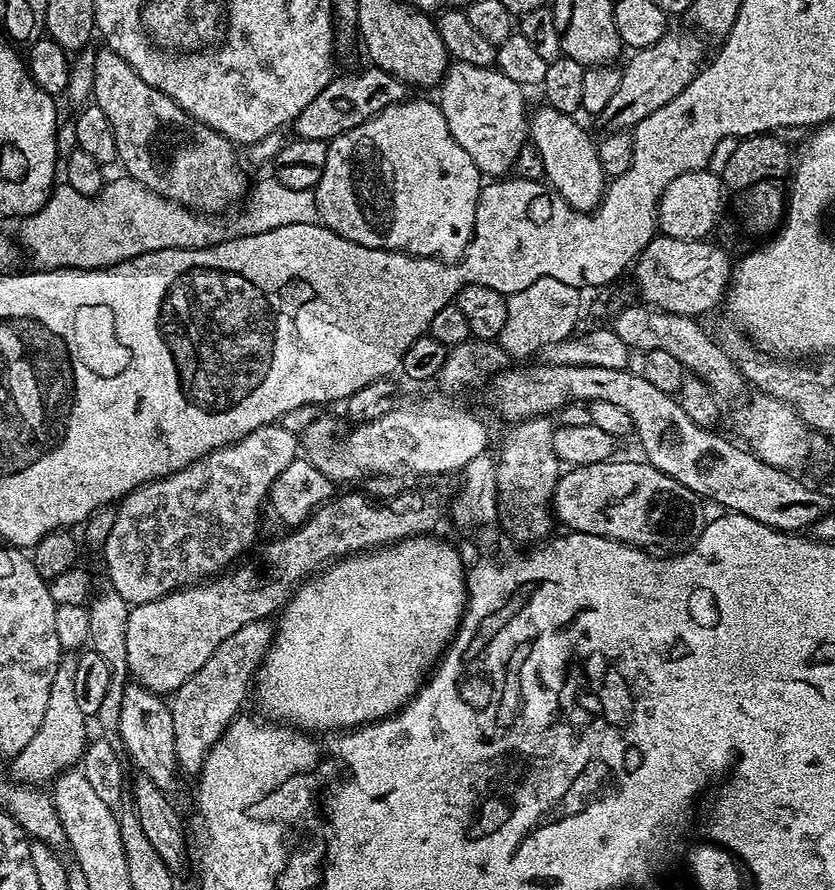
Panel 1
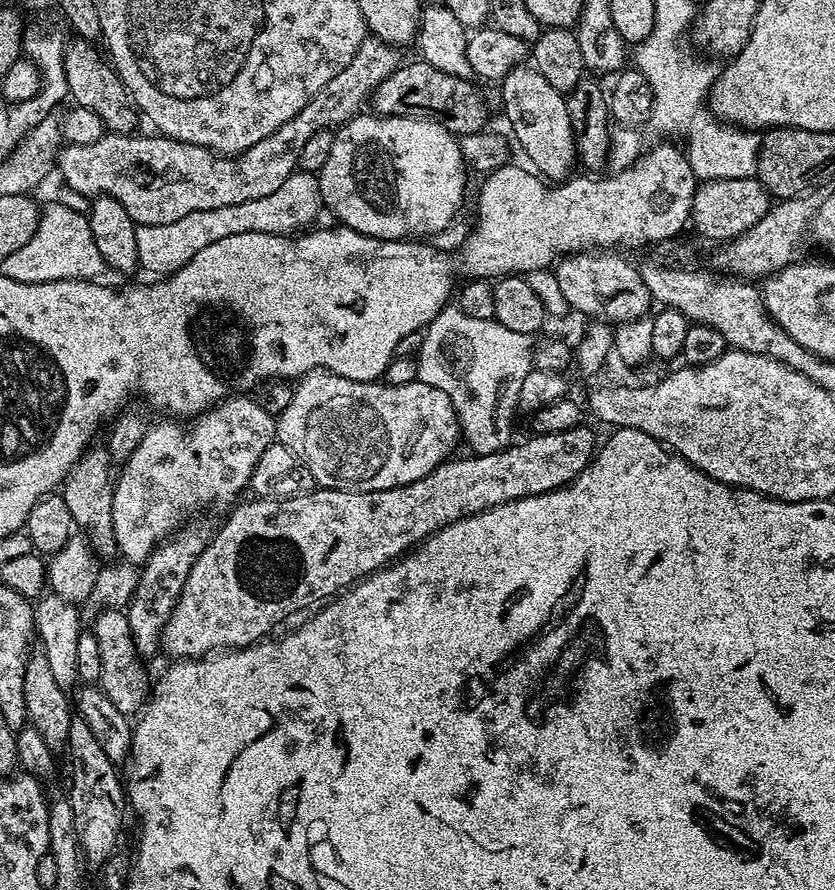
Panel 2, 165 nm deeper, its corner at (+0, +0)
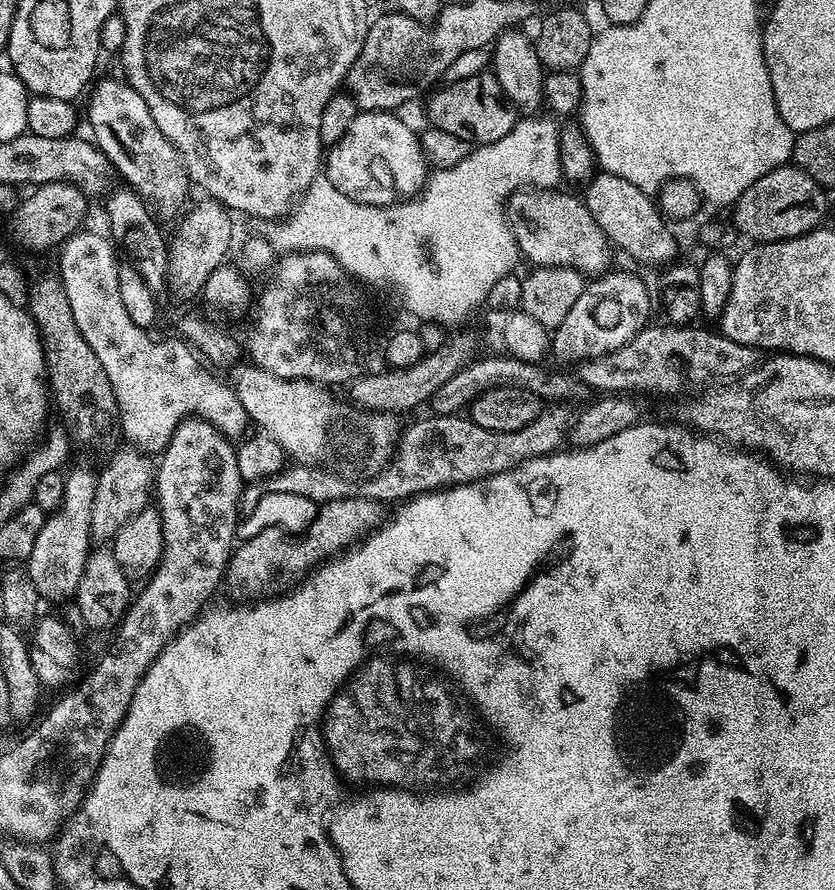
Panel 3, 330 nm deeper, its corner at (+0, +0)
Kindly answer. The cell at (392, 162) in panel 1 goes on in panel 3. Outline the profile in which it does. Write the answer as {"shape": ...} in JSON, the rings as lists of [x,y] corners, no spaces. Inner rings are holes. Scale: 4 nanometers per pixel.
{"shape":[[[361,111],[354,122],[350,122],[350,130],[346,130],[338,143],[327,149],[326,175],[338,190],[342,190],[342,194],[346,194],[346,198],[354,198],[363,204],[386,206],[397,203],[401,198],[415,196],[424,187],[430,175],[430,165],[424,156],[421,137],[416,132],[412,133],[411,126],[396,116],[399,115],[391,111]]]}

